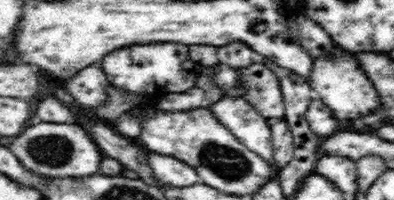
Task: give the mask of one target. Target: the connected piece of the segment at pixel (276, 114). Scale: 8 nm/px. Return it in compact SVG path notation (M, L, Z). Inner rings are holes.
M260 61L246 68L213 66L212 80L221 94L246 99L268 122L283 118L285 105L279 81Z

